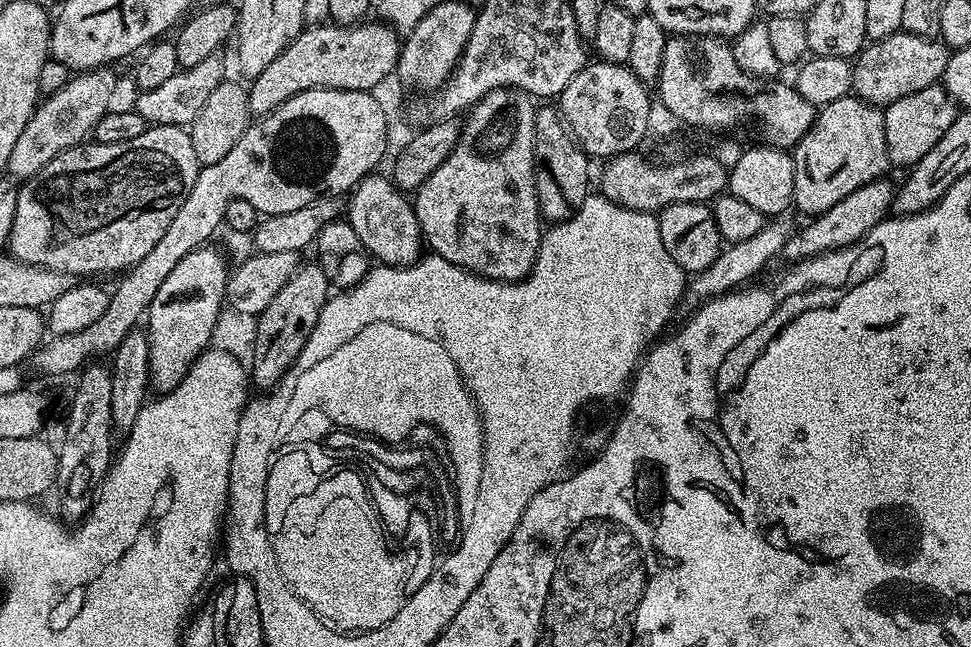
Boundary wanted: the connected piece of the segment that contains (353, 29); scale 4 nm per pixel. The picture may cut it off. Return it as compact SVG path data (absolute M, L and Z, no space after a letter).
M329 22L305 27L288 43L286 50L282 50L282 54L278 54L278 58L274 58L274 62L270 62L270 66L251 81L247 89L251 115L263 118L282 106L282 102L294 98L294 94L311 88L345 88L359 92L376 90L388 75L395 73L402 40L397 29L389 23L368 23L345 26Z

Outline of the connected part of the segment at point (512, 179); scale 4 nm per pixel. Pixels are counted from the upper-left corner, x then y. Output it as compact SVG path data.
M511 86L496 88L493 92L484 95L483 100L471 109L472 117L463 125L462 135L456 148L449 154L444 162L433 173L429 174L429 178L414 196L414 207L416 209L416 217L420 223L420 231L423 239L426 241L435 255L446 258L446 262L450 262L454 266L464 268L468 272L472 272L476 276L485 276L487 280L503 280L505 282L515 282L523 280L532 267L536 265L536 256L540 252L540 242L542 239L542 215L540 211L540 193L538 191L538 183L536 184L536 170L538 174L538 161L536 156L536 109L533 97L529 93Z

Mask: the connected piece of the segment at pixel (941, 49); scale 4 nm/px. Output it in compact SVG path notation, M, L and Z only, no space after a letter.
M903 30L898 31L890 38L869 43L859 53L852 73L855 95L868 104L893 104L898 98L906 98L906 94L933 87L943 77L949 57L949 49L943 43Z

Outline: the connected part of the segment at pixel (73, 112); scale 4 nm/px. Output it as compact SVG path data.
M105 66L76 74L69 79L62 90L47 97L34 111L31 119L22 130L21 137L10 154L8 172L18 176L20 180L31 179L45 168L54 157L68 148L81 143L90 130L113 107L112 95L116 92L116 76L112 68Z

